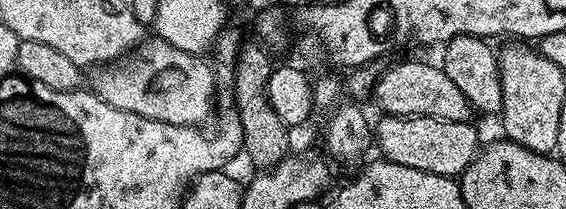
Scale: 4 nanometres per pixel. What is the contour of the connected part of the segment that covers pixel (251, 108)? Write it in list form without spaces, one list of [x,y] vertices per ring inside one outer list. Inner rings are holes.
[[[244,41],[242,43],[239,55],[235,57],[235,81],[233,83],[233,105],[235,111],[239,113],[241,120],[241,128],[243,129],[243,150],[245,158],[252,162],[256,167],[256,171],[262,172],[269,170],[275,166],[282,158],[288,157],[291,146],[292,131],[284,124],[277,112],[273,112],[273,104],[269,104],[269,76],[273,69],[273,61],[271,62],[272,51],[268,49],[262,41],[255,42]]]

